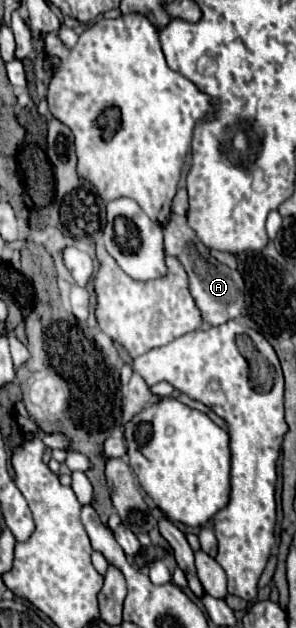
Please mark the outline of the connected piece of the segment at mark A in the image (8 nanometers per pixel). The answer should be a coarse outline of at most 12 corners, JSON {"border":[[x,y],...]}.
{"border":[[187,216],[163,226],[209,326],[243,310],[241,274],[217,262]]}

